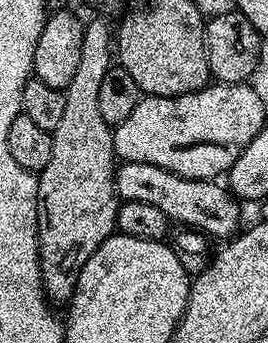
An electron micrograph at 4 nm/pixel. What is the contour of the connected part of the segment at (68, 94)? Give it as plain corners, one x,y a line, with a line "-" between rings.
106,18
87,19
83,28
81,41
81,61
73,76
73,81
63,91
65,109
57,129
51,132
53,154
45,164
45,169
38,172
37,178
37,225
39,226
39,268
43,278
43,293
52,304
66,304
75,294
75,286
81,277
81,269
85,269
85,261
93,257
93,253
111,235
116,234
119,221
119,204
115,193
115,169
117,156
113,145
112,124
101,117
101,105
97,105
101,97
101,80
113,66
113,27

